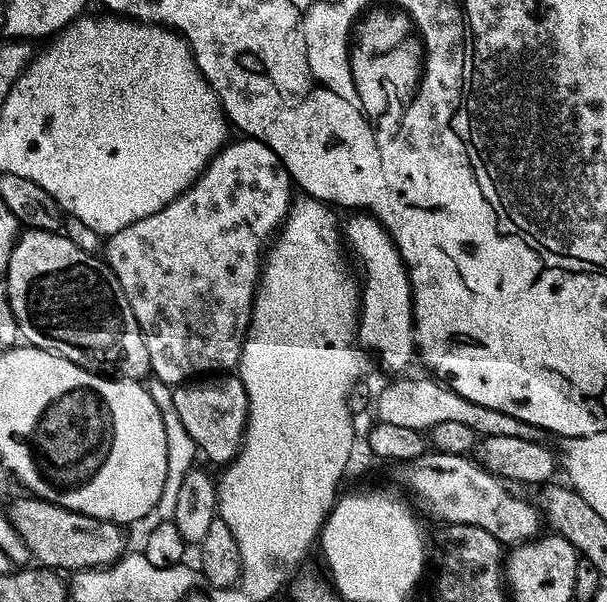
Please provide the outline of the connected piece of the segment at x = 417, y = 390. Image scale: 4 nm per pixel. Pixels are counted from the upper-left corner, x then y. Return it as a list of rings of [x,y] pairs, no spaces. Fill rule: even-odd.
[[[440,382],[433,383],[401,383],[397,387],[389,387],[377,403],[377,415],[382,424],[398,426],[399,429],[415,429],[422,433],[432,432],[439,425],[447,425],[447,421],[459,421],[459,425],[467,425],[482,436],[512,435],[515,421],[498,411],[483,409],[479,405],[469,403],[459,397]]]

